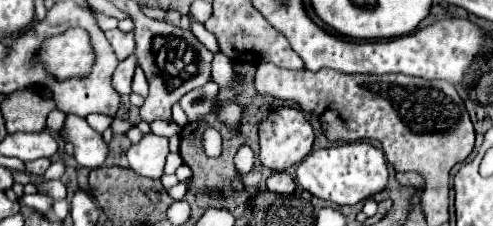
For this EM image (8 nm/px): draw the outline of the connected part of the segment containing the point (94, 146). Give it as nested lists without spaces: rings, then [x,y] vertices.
[[[66,115],[60,135],[64,141],[70,141],[74,145],[78,165],[94,169],[104,163],[108,155],[108,145],[102,141],[98,133],[94,133],[94,129],[86,123],[84,117]]]

